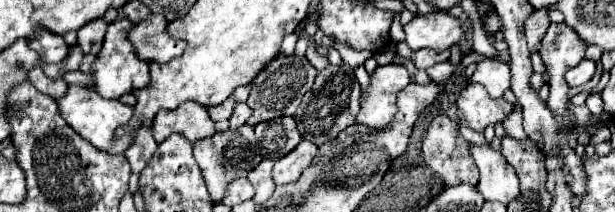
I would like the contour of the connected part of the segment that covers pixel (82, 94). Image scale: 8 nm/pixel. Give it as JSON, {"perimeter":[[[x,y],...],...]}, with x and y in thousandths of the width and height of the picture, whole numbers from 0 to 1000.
{"perimeter":[[[112,406],[109,443],[96,472],[96,519],[106,557],[106,575],[125,623],[132,632],[138,660],[145,660],[154,698],[164,698],[167,717],[174,726],[200,726],[213,679],[216,679],[216,651],[220,651],[220,613],[200,632],[200,642],[190,642],[187,613],[193,594],[203,594],[213,547],[216,547],[216,509],[193,481],[193,472],[171,472],[164,453],[158,453],[158,434],[151,434],[148,406]]]}

